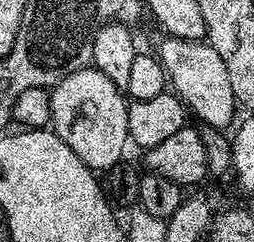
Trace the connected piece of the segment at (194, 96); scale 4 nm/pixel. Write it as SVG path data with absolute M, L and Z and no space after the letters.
M163 38L163 43L156 48L156 54L162 60L162 68L166 71L166 78L173 94L186 104L189 114L194 115L208 127L226 129L234 119L236 104L232 85L228 78L228 68L220 53L212 49L205 41L193 43L187 39Z

